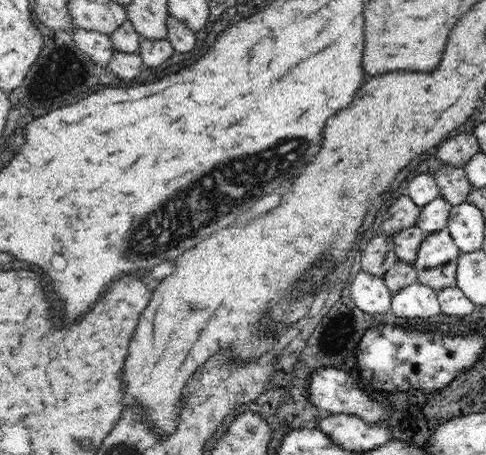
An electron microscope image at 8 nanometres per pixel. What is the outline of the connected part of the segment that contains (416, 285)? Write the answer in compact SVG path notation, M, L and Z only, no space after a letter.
M416 281L393 293L390 312L408 321L428 319L440 315L441 305L434 288Z

